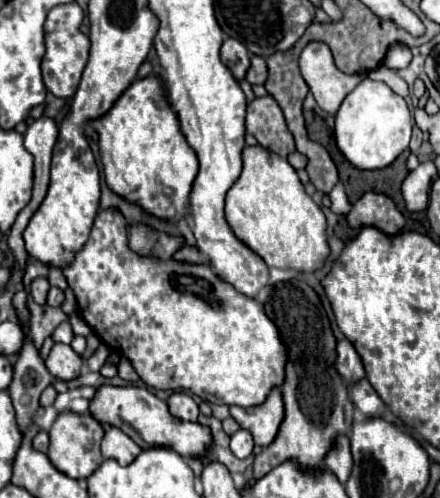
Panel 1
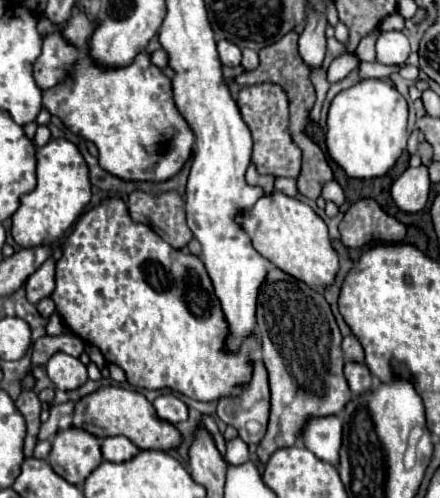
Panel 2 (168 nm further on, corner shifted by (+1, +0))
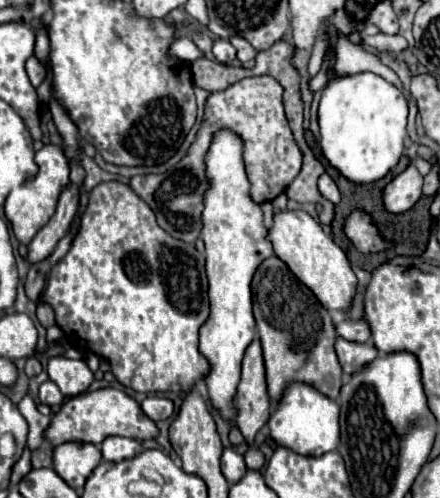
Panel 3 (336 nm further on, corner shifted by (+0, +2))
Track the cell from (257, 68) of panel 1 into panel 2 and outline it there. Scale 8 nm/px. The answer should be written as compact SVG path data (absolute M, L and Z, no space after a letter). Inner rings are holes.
M242 50L242 66L244 66L244 70L256 70L258 68L258 52Z

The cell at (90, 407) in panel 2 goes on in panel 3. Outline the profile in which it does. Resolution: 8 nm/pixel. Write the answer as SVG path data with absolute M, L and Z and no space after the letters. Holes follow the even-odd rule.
M101 388L95 392L85 392L81 396L69 398L59 412L53 414L51 424L45 428L43 438L51 442L51 446L59 446L65 442L89 442L101 444L107 436L127 436L135 440L147 440L157 436L157 426L151 418L147 418L141 406L117 388Z

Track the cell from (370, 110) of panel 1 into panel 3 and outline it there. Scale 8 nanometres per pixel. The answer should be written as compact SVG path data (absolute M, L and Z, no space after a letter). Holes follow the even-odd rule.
M345 8L333 12L325 24L323 30L329 34L329 66L327 66L327 84L325 90L321 94L319 100L319 144L321 150L325 154L325 158L329 160L329 164L333 168L337 168L347 180L355 182L355 184L371 184L381 180L393 166L397 166L403 148L405 148L405 136L407 136L407 98L403 96L403 92L393 86L391 82L387 82L385 78L373 74L373 72L359 72L359 74L347 74L347 76L337 76L337 72L333 70L335 64L335 44L339 34L343 34L345 38L349 38L353 32L361 32L365 26L363 20L355 20Z

